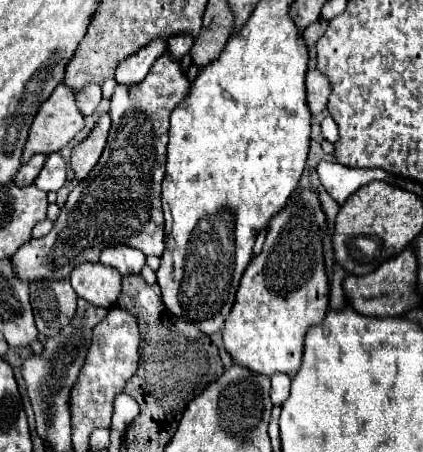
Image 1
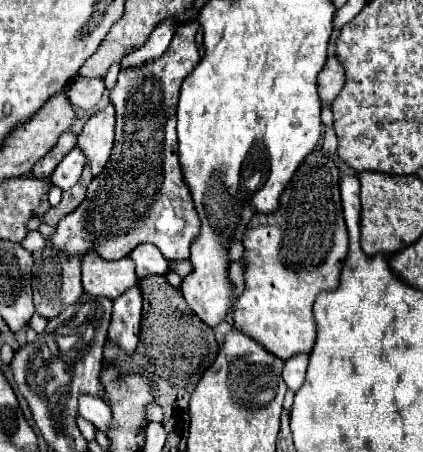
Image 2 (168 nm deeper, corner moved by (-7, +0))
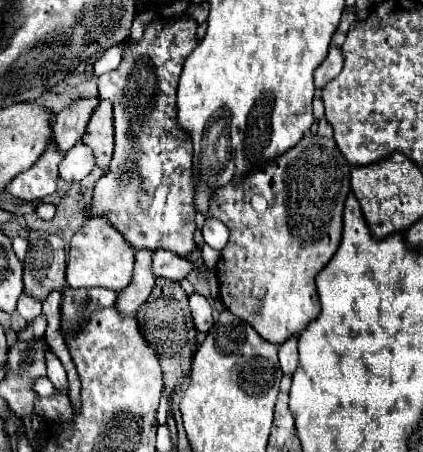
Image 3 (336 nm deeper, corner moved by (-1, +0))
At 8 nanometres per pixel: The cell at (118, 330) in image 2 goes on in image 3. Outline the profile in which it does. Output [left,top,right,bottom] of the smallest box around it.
[116,249,156,315]

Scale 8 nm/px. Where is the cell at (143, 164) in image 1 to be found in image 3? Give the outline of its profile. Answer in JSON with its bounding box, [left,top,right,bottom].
[86,15,198,255]

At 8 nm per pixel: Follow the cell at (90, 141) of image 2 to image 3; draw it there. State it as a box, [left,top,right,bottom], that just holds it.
[82,101,114,171]

